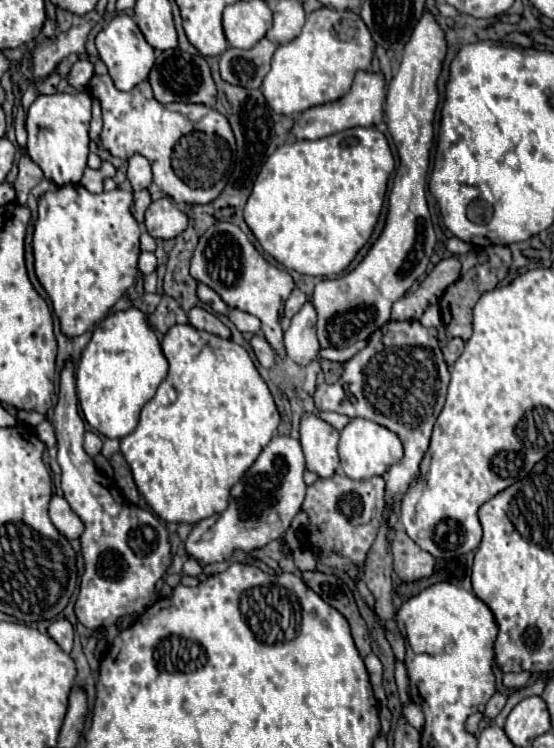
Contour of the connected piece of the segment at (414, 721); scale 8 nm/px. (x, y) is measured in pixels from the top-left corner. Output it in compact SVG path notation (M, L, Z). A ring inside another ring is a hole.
M410 703L408 707L404 707L404 715L406 715L408 723L410 723L414 729L418 729L418 731L424 729L424 713L422 713L422 709L420 709L418 705Z

